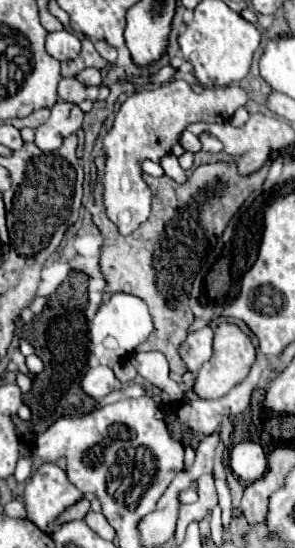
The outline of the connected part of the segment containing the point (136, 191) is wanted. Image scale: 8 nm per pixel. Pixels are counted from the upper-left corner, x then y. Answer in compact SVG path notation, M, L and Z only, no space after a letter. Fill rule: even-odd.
M171 79L169 83L157 87L157 89L147 89L147 91L135 91L129 95L123 105L119 107L113 127L103 139L103 153L105 153L105 173L103 173L103 205L107 211L107 217L117 225L121 235L133 233L141 223L147 221L151 213L151 189L143 181L143 169L141 163L145 159L159 163L161 157L173 151L173 145L181 139L183 131L191 123L225 123L233 117L233 113L247 103L247 93L239 85L227 85L227 87L213 87L213 89L203 89L203 93L195 93L183 79Z

